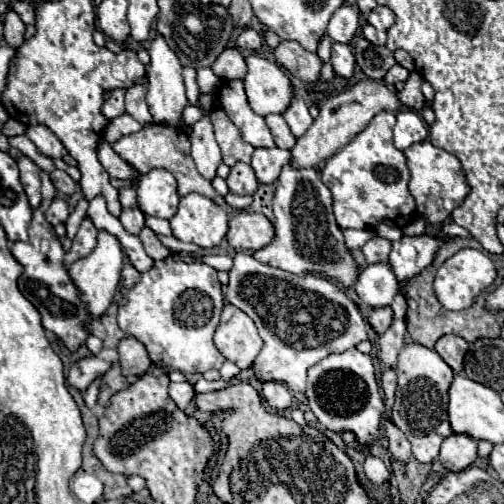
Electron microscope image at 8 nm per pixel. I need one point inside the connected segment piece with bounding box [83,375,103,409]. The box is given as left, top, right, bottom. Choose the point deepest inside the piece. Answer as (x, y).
(92, 393)

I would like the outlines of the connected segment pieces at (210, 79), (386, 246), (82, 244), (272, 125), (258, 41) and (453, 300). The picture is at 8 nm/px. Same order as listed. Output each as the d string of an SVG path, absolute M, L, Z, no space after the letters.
M199 69L197 71L197 84L200 91L205 94L218 94L224 81L217 77L211 69Z
M373 237L369 239L363 247L361 247L367 263L379 263L379 261L387 261L389 251L391 251L391 241L385 237Z
M89 217L83 219L77 237L73 239L73 247L69 253L65 253L65 267L69 269L75 261L87 257L95 247L97 247L97 227L93 225L93 221Z
M273 113L273 115L267 115L267 117L265 117L265 121L267 121L267 125L269 125L269 129L271 129L273 137L275 137L275 143L277 143L277 147L291 149L291 147L295 145L295 141L297 141L297 139L293 137L293 133L291 133L289 125L285 123L283 115L279 115L279 113Z
M247 27L241 31L241 35L237 37L237 47L243 47L243 49L253 49L253 51L259 51L263 45L263 37L261 33L257 33L255 29Z
M459 251L439 267L435 277L435 293L445 309L463 311L477 301L479 293L483 293L495 281L495 277L497 277L497 269L483 251Z

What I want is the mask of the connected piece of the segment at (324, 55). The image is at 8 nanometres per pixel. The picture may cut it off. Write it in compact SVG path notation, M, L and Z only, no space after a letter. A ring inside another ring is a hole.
M325 35L325 39L321 39L321 43L319 43L317 55L323 63L331 63L331 45L333 45L333 41L329 39L329 35Z

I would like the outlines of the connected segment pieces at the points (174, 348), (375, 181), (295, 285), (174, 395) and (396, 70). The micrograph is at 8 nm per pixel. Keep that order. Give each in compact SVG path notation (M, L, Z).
M171 259L155 261L147 273L141 273L141 281L131 291L127 291L127 299L129 301L119 307L119 327L147 347L153 363L169 365L181 373L205 373L209 369L221 369L225 357L215 347L213 333L219 325L223 309L223 291L213 267L205 263L181 263Z
M379 113L323 167L323 183L333 193L333 211L341 229L369 229L379 221L415 213L415 201L407 189L409 167L403 151L393 147L395 113Z
M237 253L233 257L233 267L229 271L229 287L225 293L225 299L245 311L257 325L259 335L265 341L263 351L253 363L253 373L257 381L281 381L291 391L305 391L307 387L307 371L321 359L325 359L331 353L343 353L347 349L357 347L361 341L369 339L367 335L367 321L357 309L357 305L347 297L347 293L329 281L327 277L319 277L313 273L305 275L293 275L279 267L267 265L257 261L249 253Z
M183 381L183 383L171 383L171 385L169 385L169 395L171 395L171 399L173 399L181 409L187 409L189 403L193 401L193 397L195 397L195 389L193 389L193 385L187 383L187 381Z
M395 65L395 67L391 67L389 69L389 73L385 75L385 83L387 85L393 85L393 83L397 83L397 81L407 81L409 79L409 71L405 69L405 67L401 67L401 65Z

